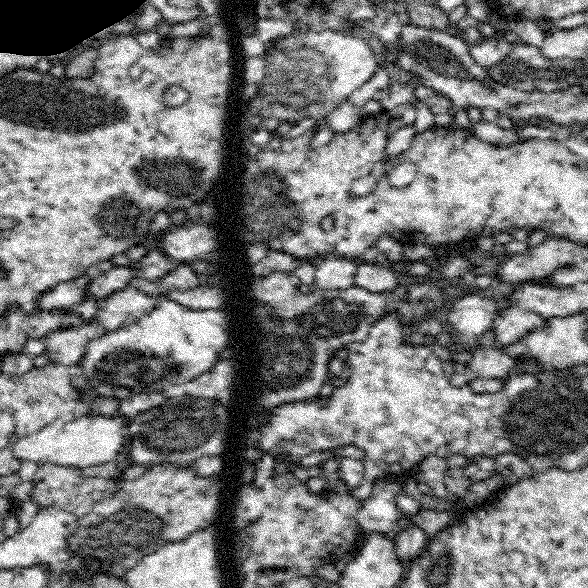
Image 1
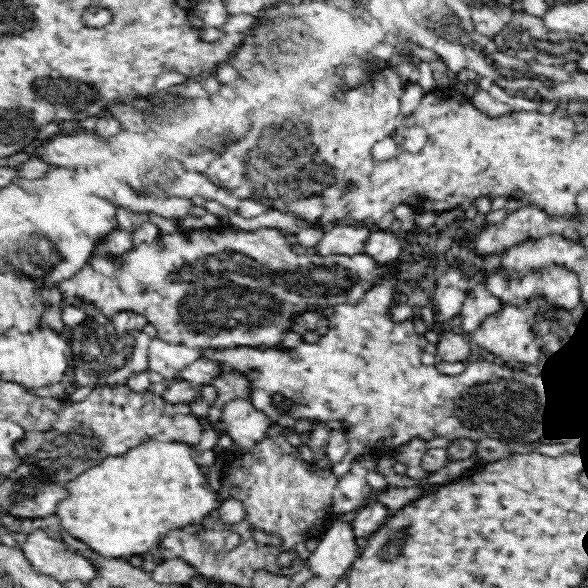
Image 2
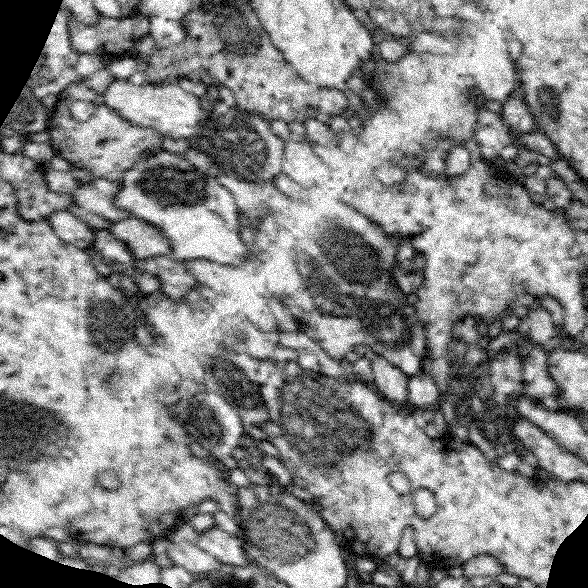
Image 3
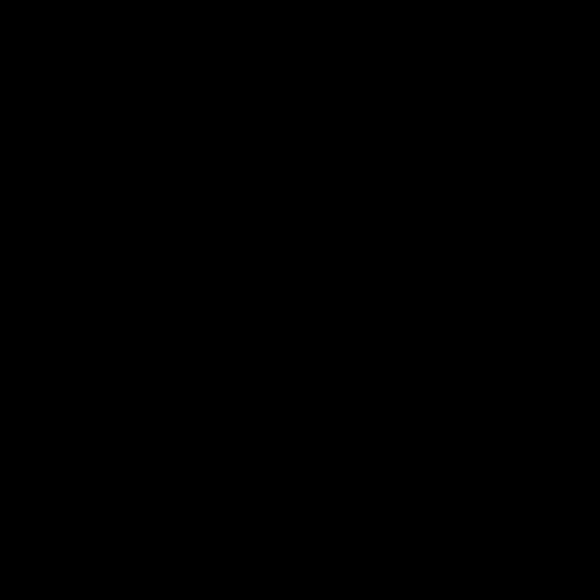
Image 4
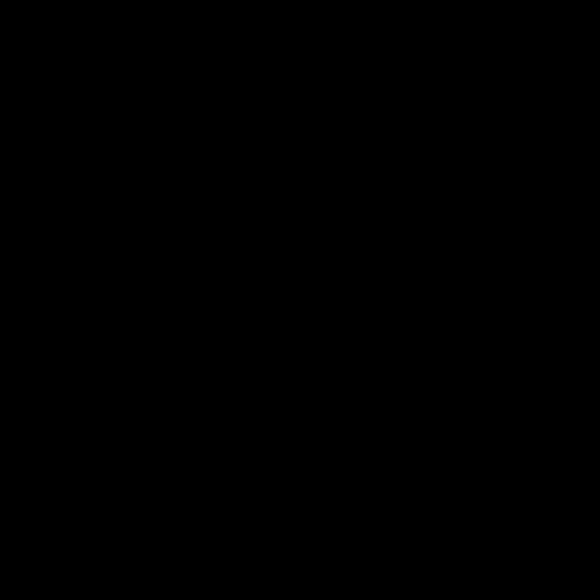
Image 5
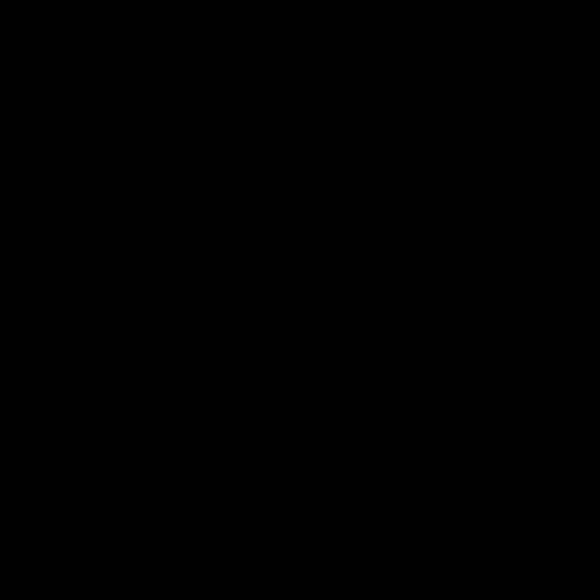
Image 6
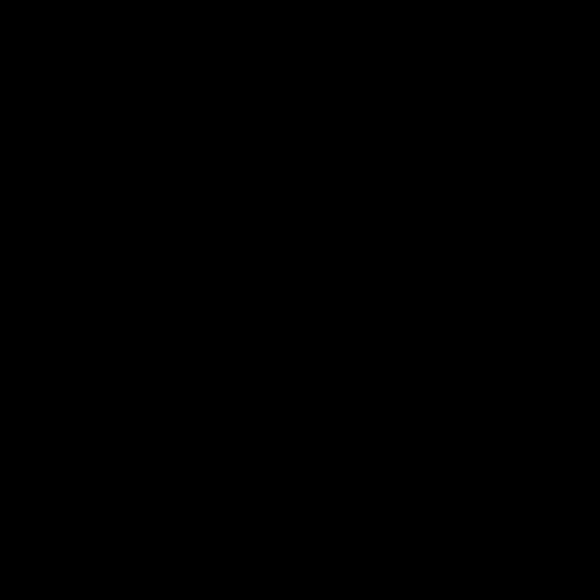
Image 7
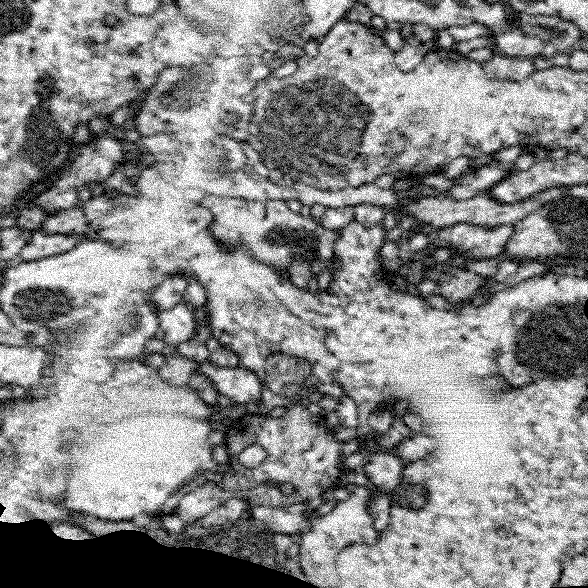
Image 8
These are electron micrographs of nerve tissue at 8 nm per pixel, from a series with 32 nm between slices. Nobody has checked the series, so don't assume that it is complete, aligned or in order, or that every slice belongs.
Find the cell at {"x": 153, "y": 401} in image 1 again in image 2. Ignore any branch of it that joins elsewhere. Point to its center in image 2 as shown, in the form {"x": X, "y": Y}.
{"x": 72, "y": 318}

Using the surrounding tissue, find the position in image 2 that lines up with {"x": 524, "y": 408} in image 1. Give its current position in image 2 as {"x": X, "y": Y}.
{"x": 476, "y": 394}

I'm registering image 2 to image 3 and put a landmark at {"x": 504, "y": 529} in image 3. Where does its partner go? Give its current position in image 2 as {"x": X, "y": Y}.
{"x": 498, "y": 144}

